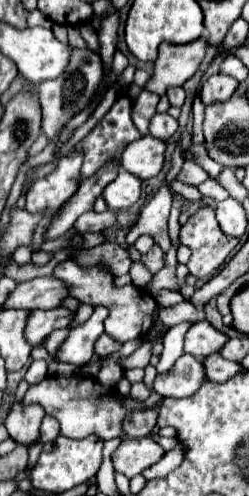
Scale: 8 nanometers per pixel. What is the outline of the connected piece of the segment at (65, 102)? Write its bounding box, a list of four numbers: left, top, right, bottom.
[38,49,102,139]

